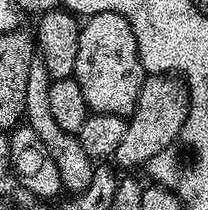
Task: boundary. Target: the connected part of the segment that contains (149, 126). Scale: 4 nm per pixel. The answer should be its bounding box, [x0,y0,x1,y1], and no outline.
[114,75,187,172]

